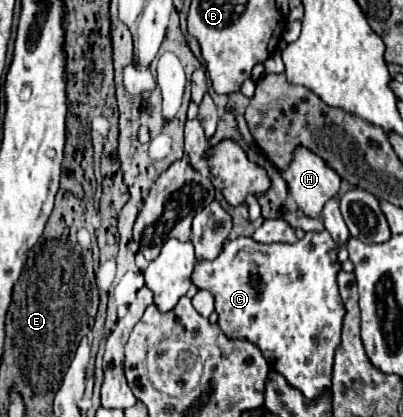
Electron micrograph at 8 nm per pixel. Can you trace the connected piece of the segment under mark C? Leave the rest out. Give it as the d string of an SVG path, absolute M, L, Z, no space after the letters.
M327 231L305 233L303 239L293 243L293 255L289 243L263 245L249 237L239 237L223 245L221 253L213 261L197 261L191 281L197 289L207 289L215 297L215 311L219 315L219 327L231 339L247 339L255 343L271 369L281 373L289 385L303 391L305 397L317 399L331 383L333 355L341 341L343 305L337 291L337 273L341 263L337 259L337 245Z

